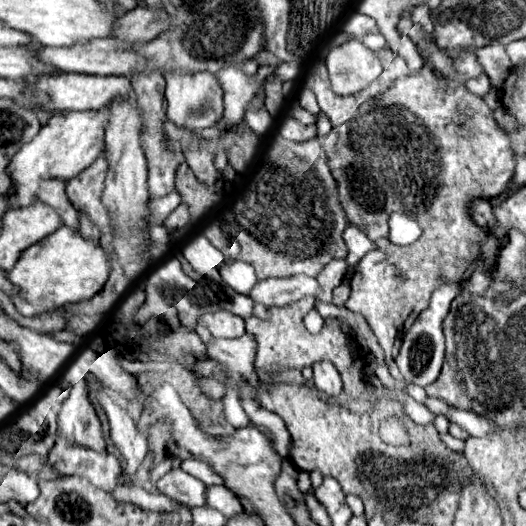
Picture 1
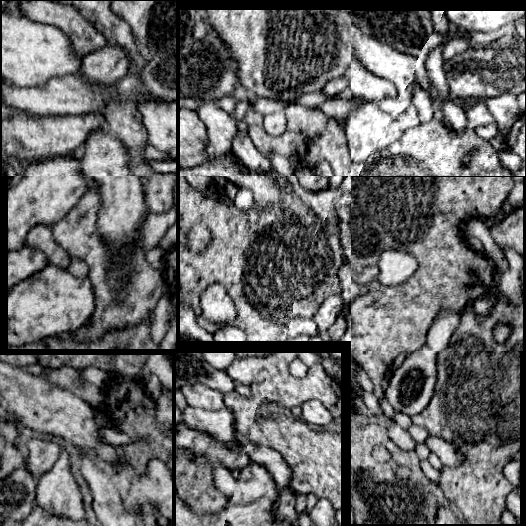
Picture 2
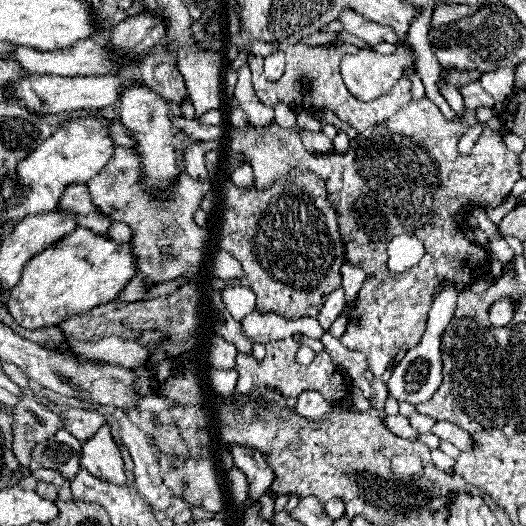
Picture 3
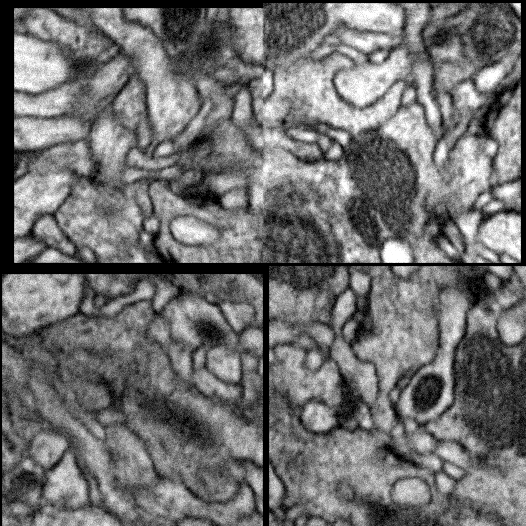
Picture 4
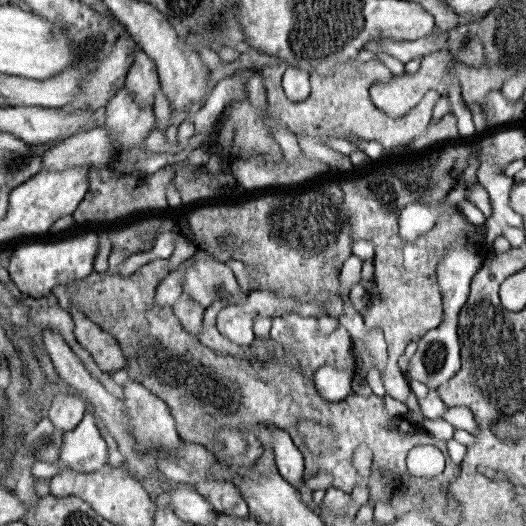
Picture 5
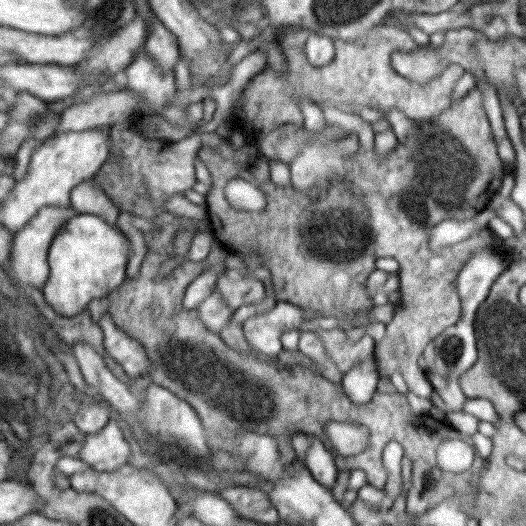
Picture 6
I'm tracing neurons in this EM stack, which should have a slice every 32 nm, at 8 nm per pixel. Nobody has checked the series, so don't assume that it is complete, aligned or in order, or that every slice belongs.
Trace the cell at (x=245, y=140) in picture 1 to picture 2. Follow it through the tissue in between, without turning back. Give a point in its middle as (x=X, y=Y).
(x=407, y=184)

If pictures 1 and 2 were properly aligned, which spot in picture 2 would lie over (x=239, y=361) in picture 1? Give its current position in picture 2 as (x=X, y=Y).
(x=220, y=431)

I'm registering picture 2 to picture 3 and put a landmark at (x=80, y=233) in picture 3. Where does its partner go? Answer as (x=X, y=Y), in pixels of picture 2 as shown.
(x=48, y=269)

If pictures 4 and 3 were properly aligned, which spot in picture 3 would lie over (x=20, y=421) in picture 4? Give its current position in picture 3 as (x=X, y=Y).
(x=46, y=401)

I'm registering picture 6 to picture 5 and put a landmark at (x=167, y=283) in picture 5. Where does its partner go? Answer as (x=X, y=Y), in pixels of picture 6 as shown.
(x=197, y=285)

